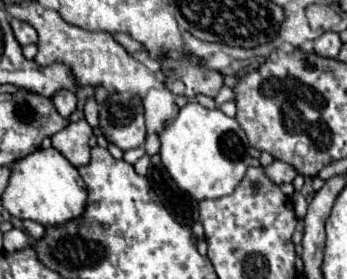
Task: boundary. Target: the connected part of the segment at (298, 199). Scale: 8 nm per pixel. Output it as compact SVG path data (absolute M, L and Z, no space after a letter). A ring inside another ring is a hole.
M296 191L291 197L291 202L293 204L296 216L303 219L308 208L308 202L305 197L300 192Z

